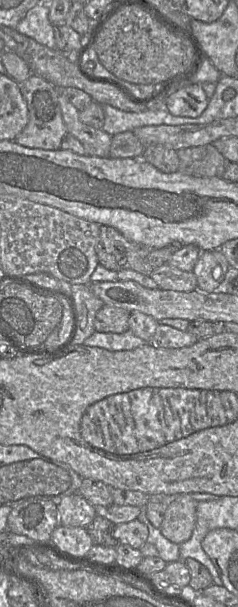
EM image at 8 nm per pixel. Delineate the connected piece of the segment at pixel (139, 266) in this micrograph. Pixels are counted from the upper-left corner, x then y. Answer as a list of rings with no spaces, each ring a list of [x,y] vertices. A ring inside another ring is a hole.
[[[101,225],[99,241],[96,246],[96,254],[99,264],[113,271],[131,269],[144,275],[150,276],[151,272],[159,266],[166,264],[176,248],[181,246],[167,246],[152,248],[137,244],[126,239],[118,230],[111,226]]]

